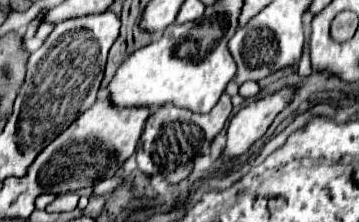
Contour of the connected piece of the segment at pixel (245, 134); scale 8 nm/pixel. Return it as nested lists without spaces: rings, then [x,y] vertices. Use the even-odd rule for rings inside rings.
[[[282,88],[272,96],[254,100],[246,104],[232,120],[228,126],[228,142],[222,152],[224,160],[230,162],[244,152],[250,150],[250,146],[262,138],[262,134],[268,130],[276,114],[286,106],[288,96],[292,94],[292,88]]]

